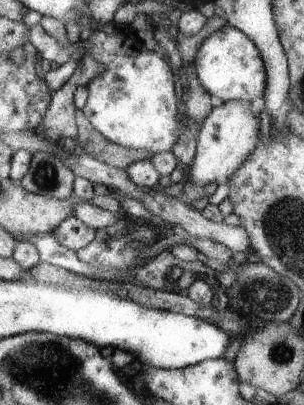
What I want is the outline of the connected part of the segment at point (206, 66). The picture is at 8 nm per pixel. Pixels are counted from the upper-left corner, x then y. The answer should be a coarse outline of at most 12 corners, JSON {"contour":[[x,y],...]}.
{"contour":[[225,25],[192,63],[223,102],[265,96],[268,71],[244,31]]}

